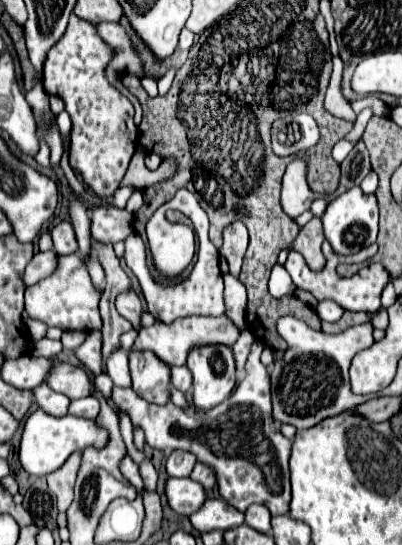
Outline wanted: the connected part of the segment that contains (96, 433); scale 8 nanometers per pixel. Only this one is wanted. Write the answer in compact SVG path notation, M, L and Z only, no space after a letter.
M36 409L28 415L20 439L20 449L18 449L18 459L24 471L30 475L50 475L58 467L62 467L64 459L72 455L72 451L84 451L88 445L104 447L106 443L106 431L96 427L94 421L84 419L84 417L74 417L74 415L64 415L64 417L52 417L44 415L44 411Z

